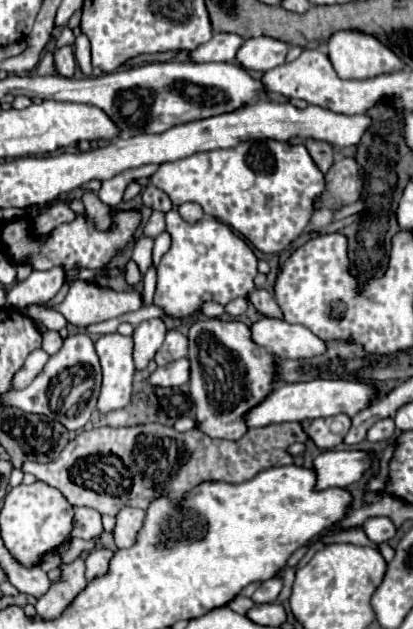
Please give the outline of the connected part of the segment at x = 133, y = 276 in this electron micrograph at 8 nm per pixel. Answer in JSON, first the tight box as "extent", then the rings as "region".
{"extent":[126,261,142,287],"region":[[[128,261],[128,263],[126,263],[126,283],[128,283],[130,287],[136,287],[140,281],[142,281],[142,275],[140,275],[140,271],[138,271],[138,265],[136,265],[134,261]]]}

